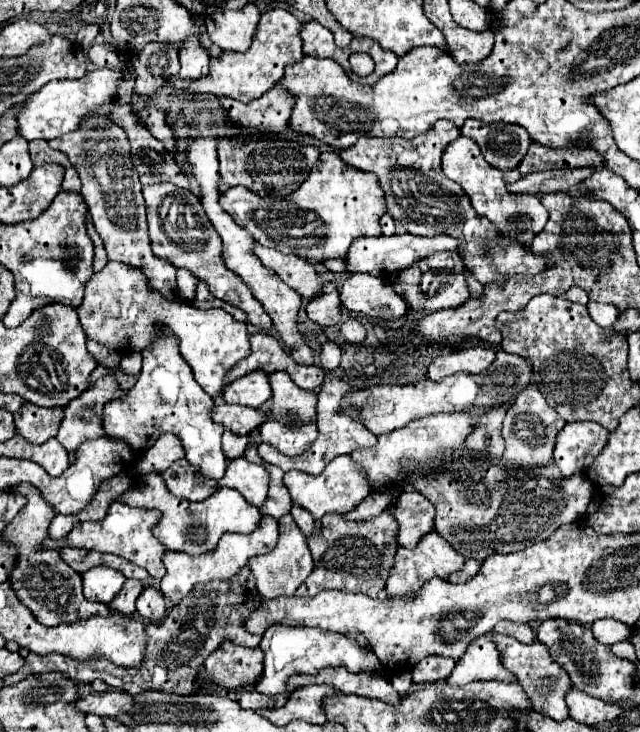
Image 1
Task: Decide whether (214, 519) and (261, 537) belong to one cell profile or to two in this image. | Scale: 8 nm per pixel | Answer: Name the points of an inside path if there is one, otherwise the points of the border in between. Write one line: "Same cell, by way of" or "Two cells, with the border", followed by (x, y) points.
Two cells, with the border (167, 551), (185, 552), (191, 555), (210, 553), (218, 545), (220, 538), (224, 534), (238, 533), (250, 535), (250, 532), (256, 530), (263, 516)

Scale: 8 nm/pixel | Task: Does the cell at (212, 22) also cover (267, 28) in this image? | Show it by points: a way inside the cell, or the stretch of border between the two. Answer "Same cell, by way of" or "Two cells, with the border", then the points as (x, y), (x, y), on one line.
Two cells, with the border (223, 51), (245, 52), (246, 50), (249, 50), (261, 14)

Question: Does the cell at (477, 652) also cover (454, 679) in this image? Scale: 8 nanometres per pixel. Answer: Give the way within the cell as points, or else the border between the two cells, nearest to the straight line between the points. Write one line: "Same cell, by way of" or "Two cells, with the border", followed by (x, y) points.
Same cell, by way of (470, 669)

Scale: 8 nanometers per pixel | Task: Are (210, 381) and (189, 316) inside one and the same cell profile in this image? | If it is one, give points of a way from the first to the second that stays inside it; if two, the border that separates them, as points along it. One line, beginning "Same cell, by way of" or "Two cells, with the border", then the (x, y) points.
Same cell, by way of (204, 367)

